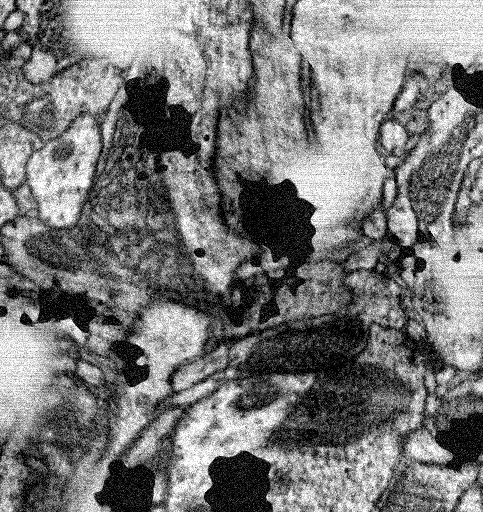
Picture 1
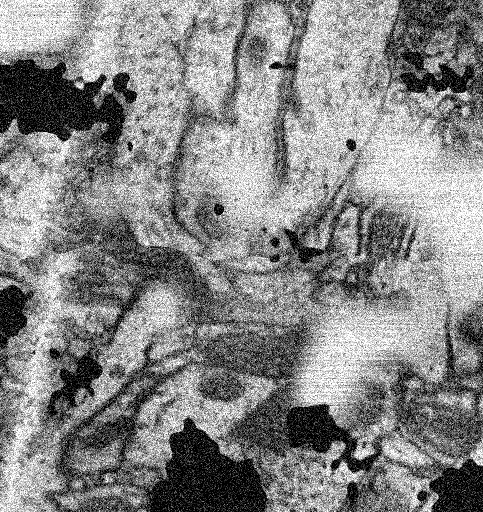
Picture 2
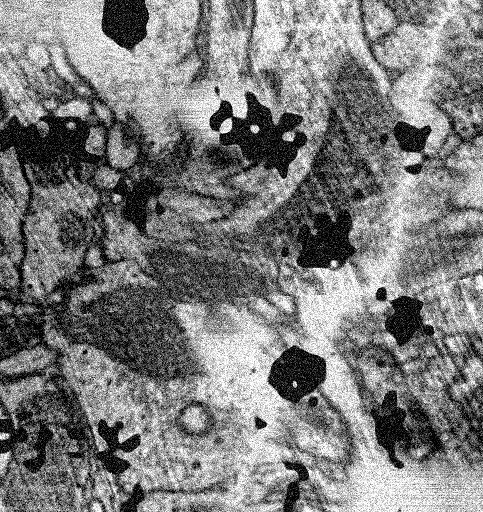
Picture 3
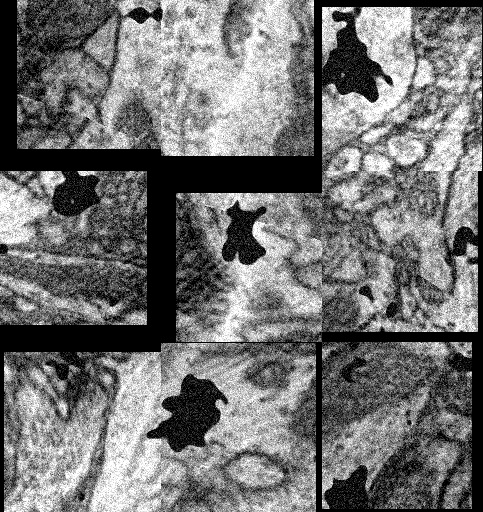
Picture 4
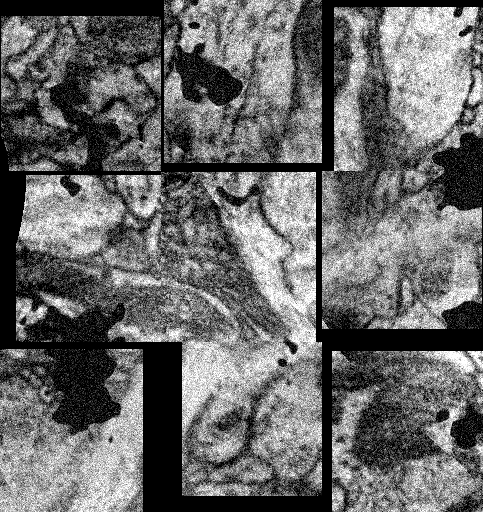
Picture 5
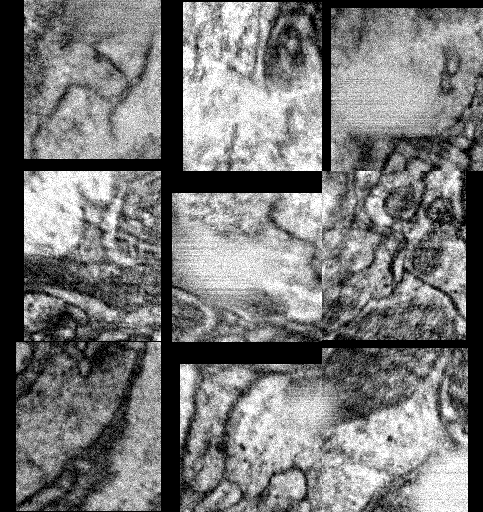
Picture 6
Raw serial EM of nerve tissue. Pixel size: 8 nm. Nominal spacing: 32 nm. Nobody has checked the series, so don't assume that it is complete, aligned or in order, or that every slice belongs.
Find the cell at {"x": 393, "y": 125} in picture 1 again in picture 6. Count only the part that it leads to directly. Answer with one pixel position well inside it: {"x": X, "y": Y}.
{"x": 451, "y": 162}

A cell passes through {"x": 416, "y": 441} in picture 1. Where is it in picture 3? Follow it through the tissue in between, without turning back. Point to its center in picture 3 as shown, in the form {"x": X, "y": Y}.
{"x": 16, "y": 367}

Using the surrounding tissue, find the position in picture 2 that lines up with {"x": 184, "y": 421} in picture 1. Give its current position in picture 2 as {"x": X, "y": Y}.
{"x": 148, "y": 393}

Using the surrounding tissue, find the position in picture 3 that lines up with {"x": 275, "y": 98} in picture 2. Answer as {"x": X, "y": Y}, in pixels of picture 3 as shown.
{"x": 215, "y": 45}

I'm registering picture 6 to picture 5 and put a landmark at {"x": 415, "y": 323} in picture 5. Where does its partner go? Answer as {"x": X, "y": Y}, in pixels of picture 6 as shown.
{"x": 409, "y": 297}

